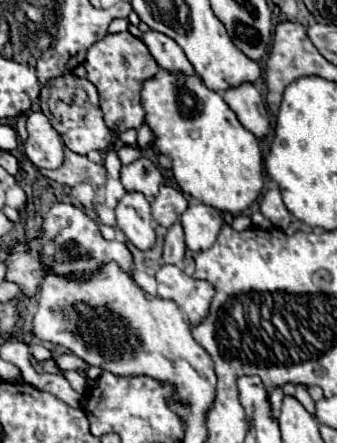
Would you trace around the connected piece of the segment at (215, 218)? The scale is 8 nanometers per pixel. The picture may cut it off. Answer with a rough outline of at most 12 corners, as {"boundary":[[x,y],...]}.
{"boundary":[[209,205],[181,215],[191,251],[211,249],[223,217]]}

